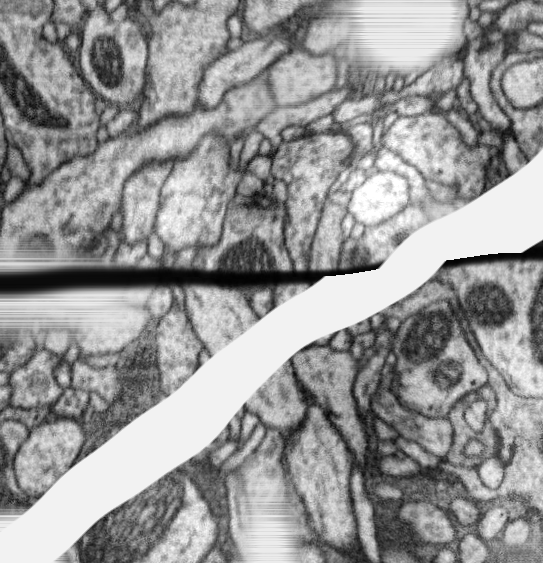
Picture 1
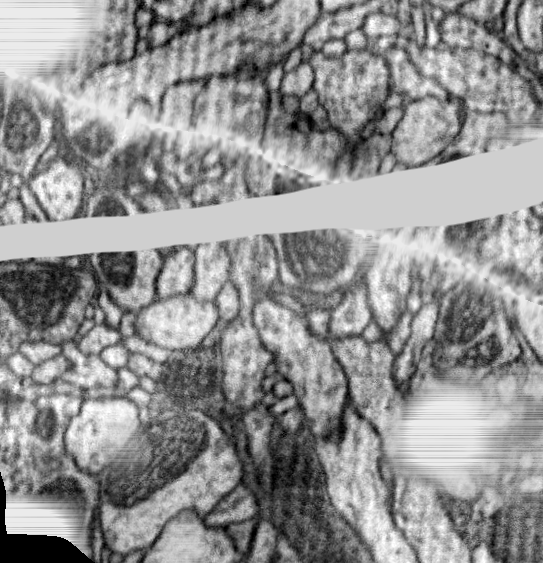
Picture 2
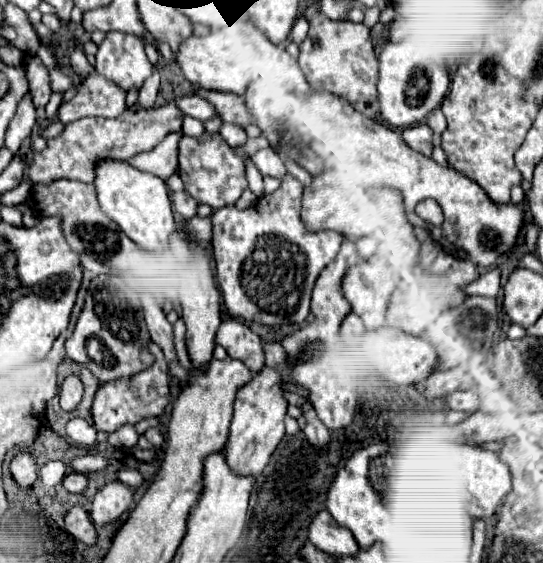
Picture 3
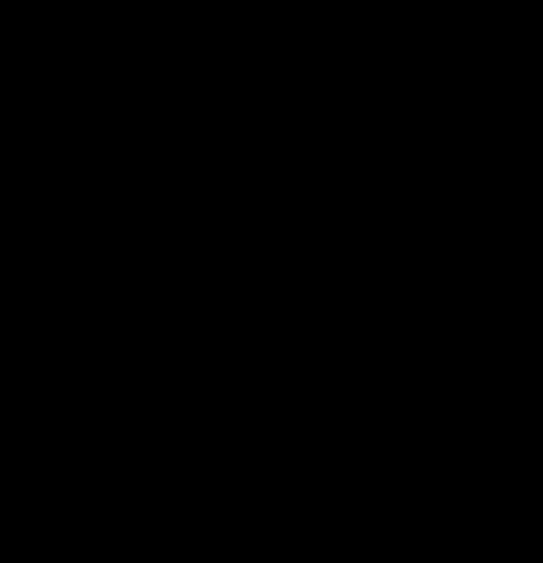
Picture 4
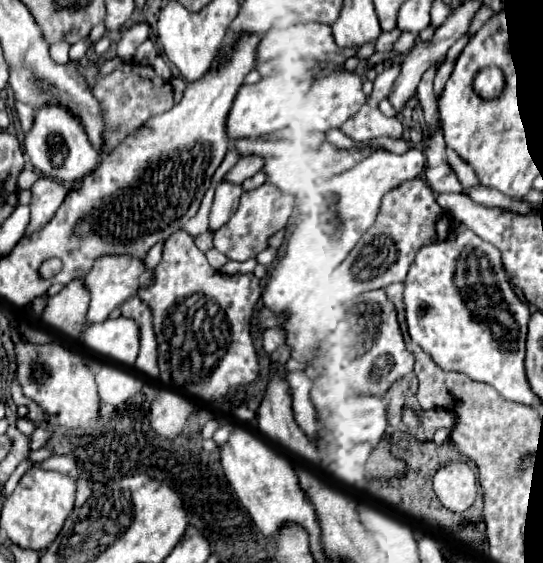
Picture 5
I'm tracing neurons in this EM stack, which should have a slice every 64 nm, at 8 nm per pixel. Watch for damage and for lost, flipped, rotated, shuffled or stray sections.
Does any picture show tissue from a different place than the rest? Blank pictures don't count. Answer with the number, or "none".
none

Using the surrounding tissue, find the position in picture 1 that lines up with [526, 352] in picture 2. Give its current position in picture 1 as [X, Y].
[495, 373]

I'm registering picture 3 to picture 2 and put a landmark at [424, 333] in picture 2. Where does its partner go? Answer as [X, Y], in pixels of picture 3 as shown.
[163, 341]

